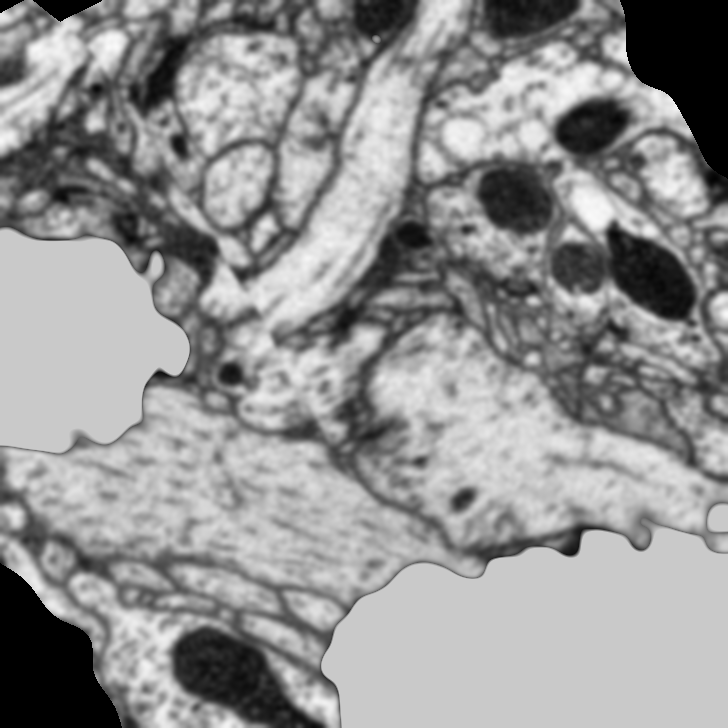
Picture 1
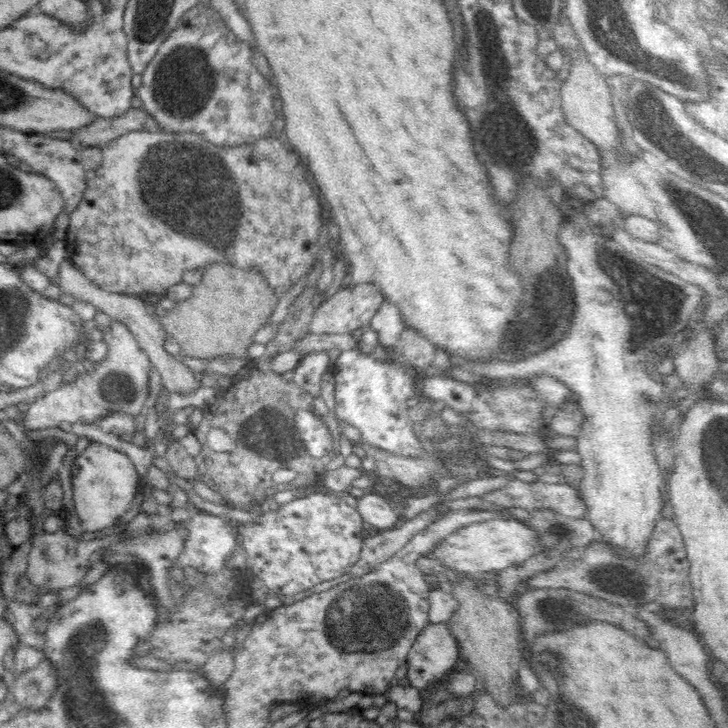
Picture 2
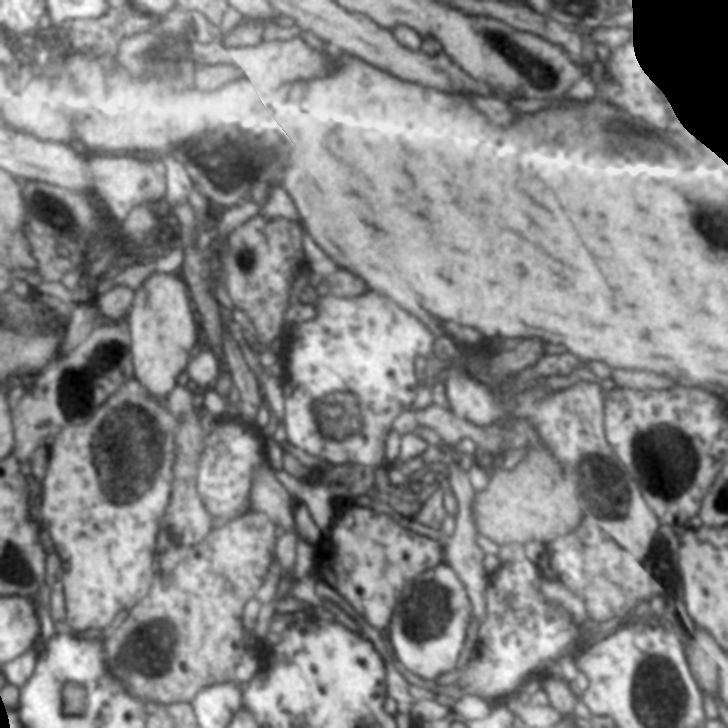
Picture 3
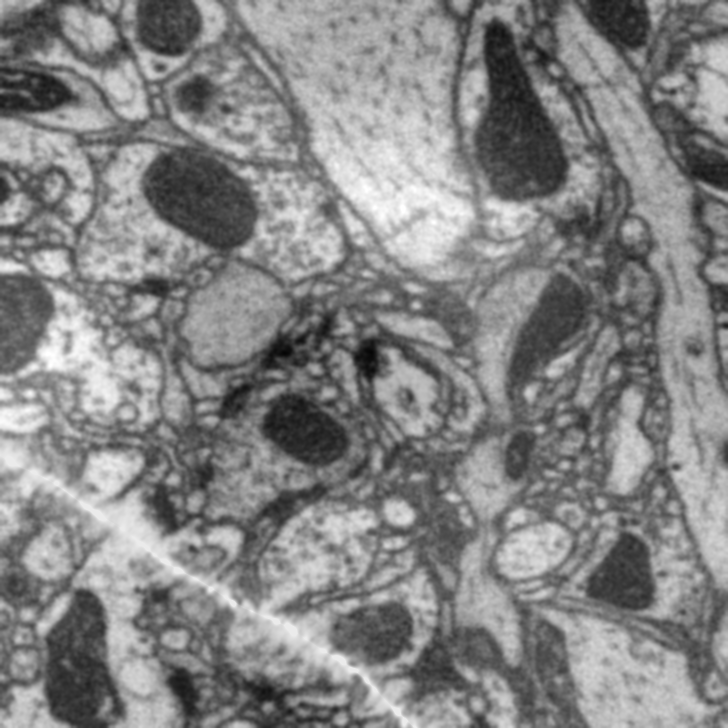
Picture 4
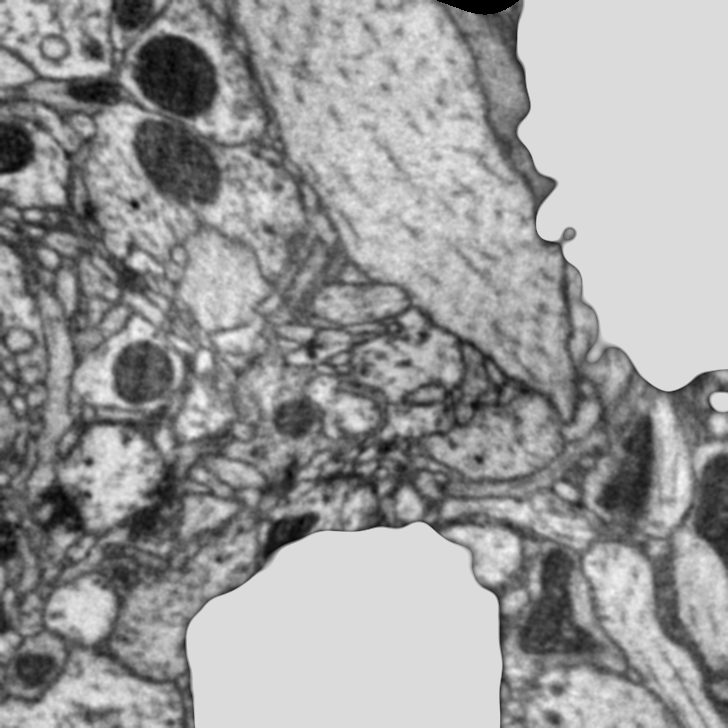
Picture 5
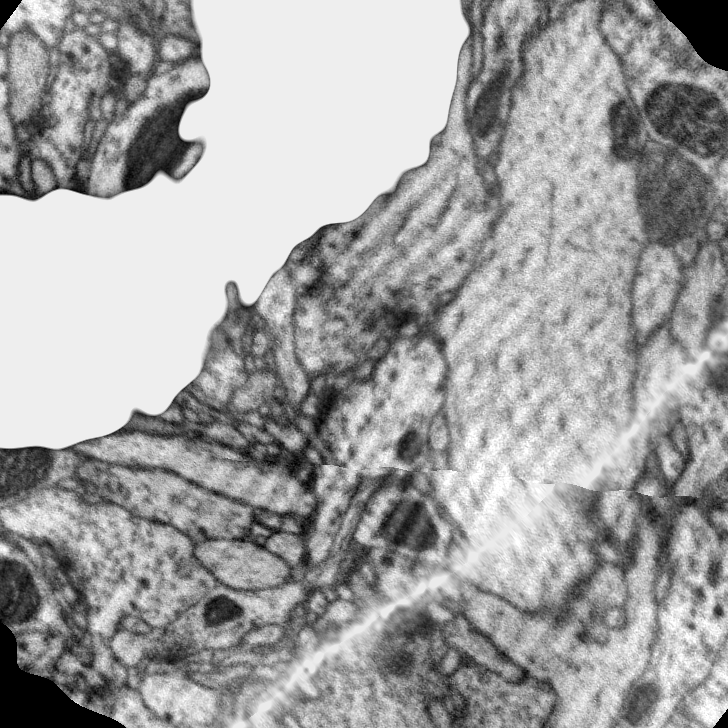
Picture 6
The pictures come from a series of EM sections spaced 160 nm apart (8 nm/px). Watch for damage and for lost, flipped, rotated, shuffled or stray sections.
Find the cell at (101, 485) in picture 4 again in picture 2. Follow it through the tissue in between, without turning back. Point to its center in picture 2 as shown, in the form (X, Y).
(104, 481)

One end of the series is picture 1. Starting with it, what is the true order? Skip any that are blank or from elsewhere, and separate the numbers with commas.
1, 6, 3, 5, 2, 4

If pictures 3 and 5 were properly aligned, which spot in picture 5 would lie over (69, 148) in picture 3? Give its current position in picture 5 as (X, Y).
(658, 638)

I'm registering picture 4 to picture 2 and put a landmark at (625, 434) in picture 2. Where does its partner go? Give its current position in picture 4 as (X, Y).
(625, 430)

